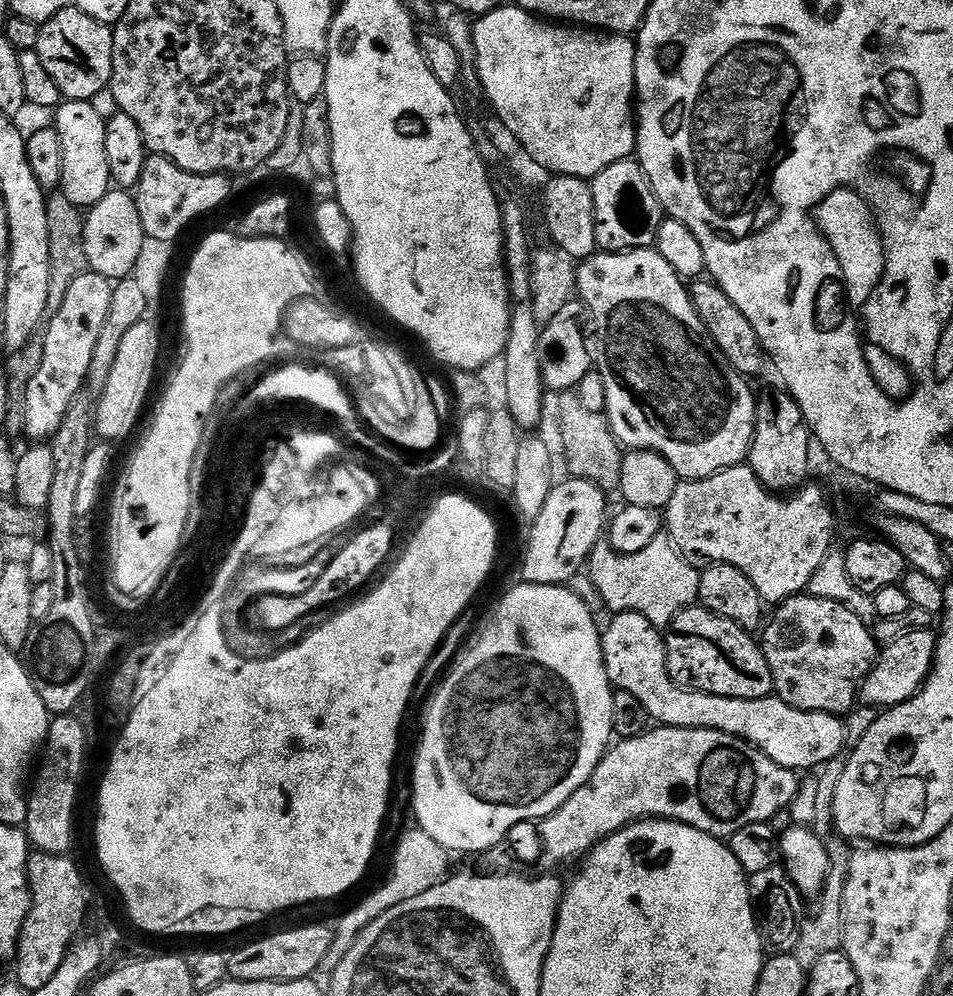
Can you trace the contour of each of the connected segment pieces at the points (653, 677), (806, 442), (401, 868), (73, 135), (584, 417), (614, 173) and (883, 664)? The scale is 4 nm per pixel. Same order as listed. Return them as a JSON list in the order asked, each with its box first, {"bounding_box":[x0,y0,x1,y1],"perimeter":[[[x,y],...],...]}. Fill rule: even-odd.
[{"bounding_box":[603,612,847,768],"perimeter":[[[618,612],[611,617],[608,628],[603,629],[604,665],[613,689],[634,694],[642,706],[646,706],[649,717],[657,725],[665,728],[709,728],[737,736],[747,744],[753,744],[766,758],[770,758],[780,768],[816,768],[819,764],[828,764],[847,745],[847,730],[845,721],[829,712],[803,712],[790,706],[785,700],[773,694],[757,700],[739,700],[738,698],[722,698],[711,696],[705,692],[685,690],[673,682],[668,673],[668,663],[664,653],[664,636],[661,629],[656,628],[642,614],[633,612]]]},{"bounding_box":[746,390,814,494],"perimeter":[[[787,390],[779,391],[759,393],[756,401],[756,429],[746,464],[754,470],[758,482],[762,482],[762,486],[769,492],[792,494],[809,483],[808,459],[812,456],[812,448],[814,449],[814,437],[804,422],[804,415],[795,398]]]},{"bounding_box":[319,826,450,978],"perimeter":[[[419,826],[413,827],[413,832],[406,833],[396,844],[396,853],[392,856],[392,873],[389,874],[388,881],[381,888],[374,889],[357,908],[350,909],[341,918],[340,925],[335,925],[330,950],[326,950],[326,958],[322,958],[319,975],[331,978],[334,970],[342,966],[342,958],[350,954],[354,942],[363,934],[366,926],[370,926],[370,922],[382,918],[386,910],[394,910],[394,906],[402,906],[402,902],[410,902],[410,898],[418,898],[418,894],[424,894],[426,890],[440,884],[450,872],[448,859],[448,849],[434,842],[434,838],[430,838],[430,834],[423,832]]]},{"bounding_box":[54,100,112,210],"perimeter":[[[70,100],[61,103],[55,109],[54,127],[58,138],[62,138],[62,158],[64,169],[58,188],[74,206],[87,210],[102,202],[102,198],[110,190],[112,175],[110,162],[106,162],[106,121],[98,116],[92,102],[86,100]]]},{"bounding_box":[556,390,624,494],"perimeter":[[[574,390],[559,393],[556,400],[558,400],[556,428],[564,439],[571,477],[592,481],[606,494],[617,493],[621,484],[624,450],[612,433],[607,415],[593,414],[587,410]]]},{"bounding_box":[590,159,666,252],"perimeter":[[[635,159],[619,160],[614,162],[614,166],[606,166],[606,170],[593,176],[590,183],[594,194],[597,249],[606,252],[629,252],[655,245],[666,213],[654,194],[648,176]]]},{"bounding_box":[859,627,937,710],"perimeter":[[[931,627],[915,628],[893,644],[887,645],[877,655],[876,665],[860,685],[859,695],[863,703],[879,710],[887,710],[905,704],[919,694],[921,688],[927,684],[932,665],[936,662],[936,638],[937,633]]]}]

